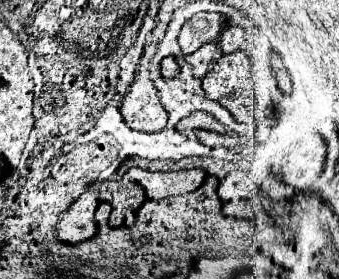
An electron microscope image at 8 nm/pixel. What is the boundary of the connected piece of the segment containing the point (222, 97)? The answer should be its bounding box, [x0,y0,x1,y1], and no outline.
[202,50,254,122]

